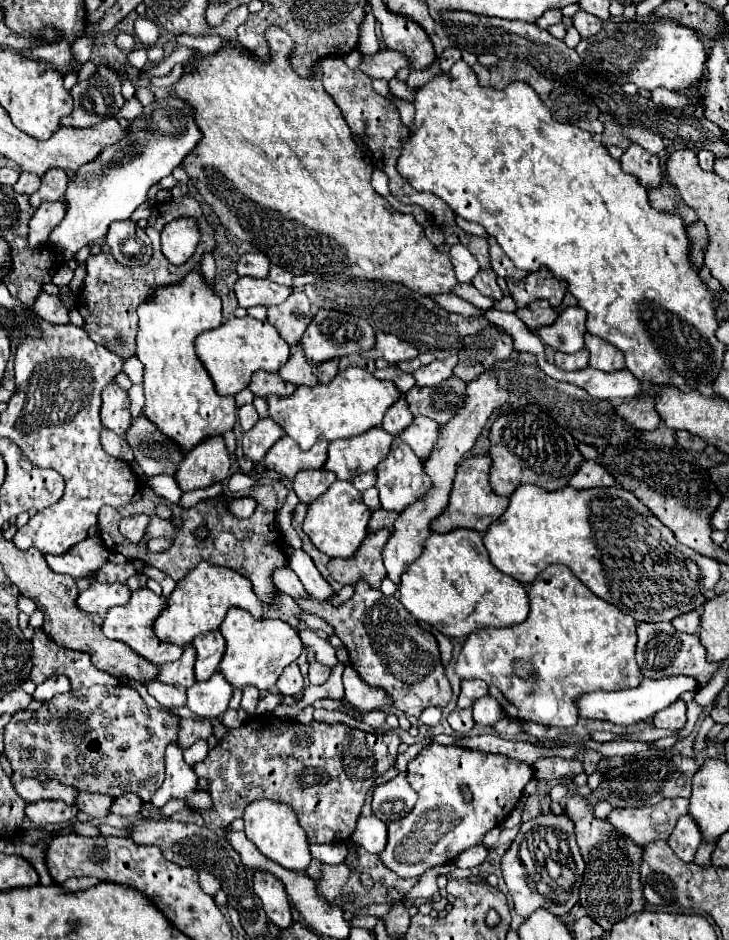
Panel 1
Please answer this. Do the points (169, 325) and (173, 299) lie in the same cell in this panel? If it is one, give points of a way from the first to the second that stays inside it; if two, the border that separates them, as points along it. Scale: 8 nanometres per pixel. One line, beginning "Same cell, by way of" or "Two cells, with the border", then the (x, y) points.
Same cell, by way of (174, 312)

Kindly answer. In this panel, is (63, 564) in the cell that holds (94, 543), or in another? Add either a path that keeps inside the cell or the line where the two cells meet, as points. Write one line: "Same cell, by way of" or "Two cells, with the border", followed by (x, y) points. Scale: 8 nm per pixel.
Same cell, by way of (84, 565)

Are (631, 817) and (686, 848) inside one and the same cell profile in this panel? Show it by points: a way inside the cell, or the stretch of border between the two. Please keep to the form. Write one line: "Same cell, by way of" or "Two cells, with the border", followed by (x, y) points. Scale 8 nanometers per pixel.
Two cells, with the border (667, 841), (670, 834), (674, 830), (678, 819), (681, 816), (686, 815), (687, 813)

